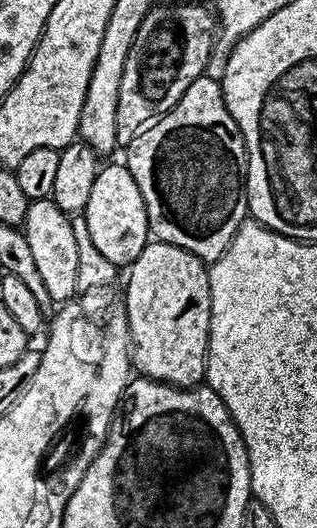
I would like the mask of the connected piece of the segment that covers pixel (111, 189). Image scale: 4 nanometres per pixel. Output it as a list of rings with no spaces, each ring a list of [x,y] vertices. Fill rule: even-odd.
[[[105,163],[101,167],[90,190],[90,202],[86,202],[82,215],[94,246],[98,246],[98,251],[117,266],[133,264],[150,242],[144,199],[138,190],[138,182],[134,182],[130,170],[123,163]]]

